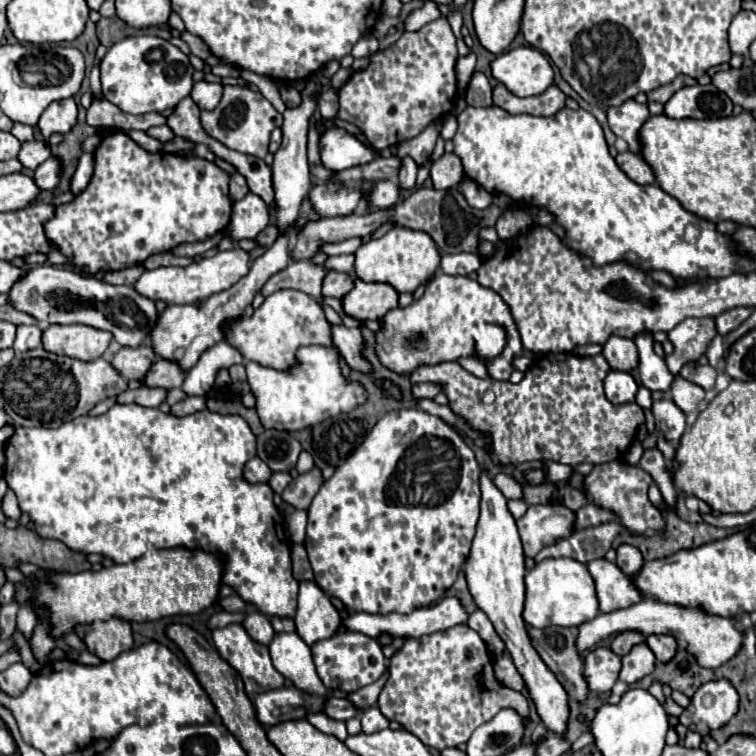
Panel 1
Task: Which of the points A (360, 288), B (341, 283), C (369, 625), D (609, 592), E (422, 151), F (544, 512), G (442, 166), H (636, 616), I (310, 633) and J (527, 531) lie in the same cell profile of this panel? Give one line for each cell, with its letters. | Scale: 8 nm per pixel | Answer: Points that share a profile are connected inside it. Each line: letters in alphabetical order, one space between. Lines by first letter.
A
B
C
D
E
F J
G
H
I

